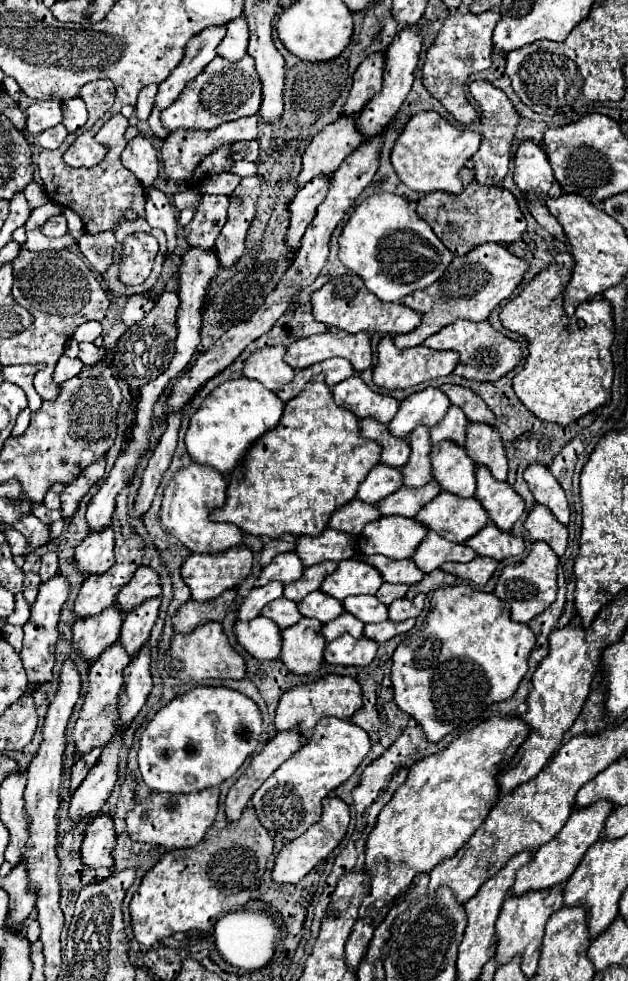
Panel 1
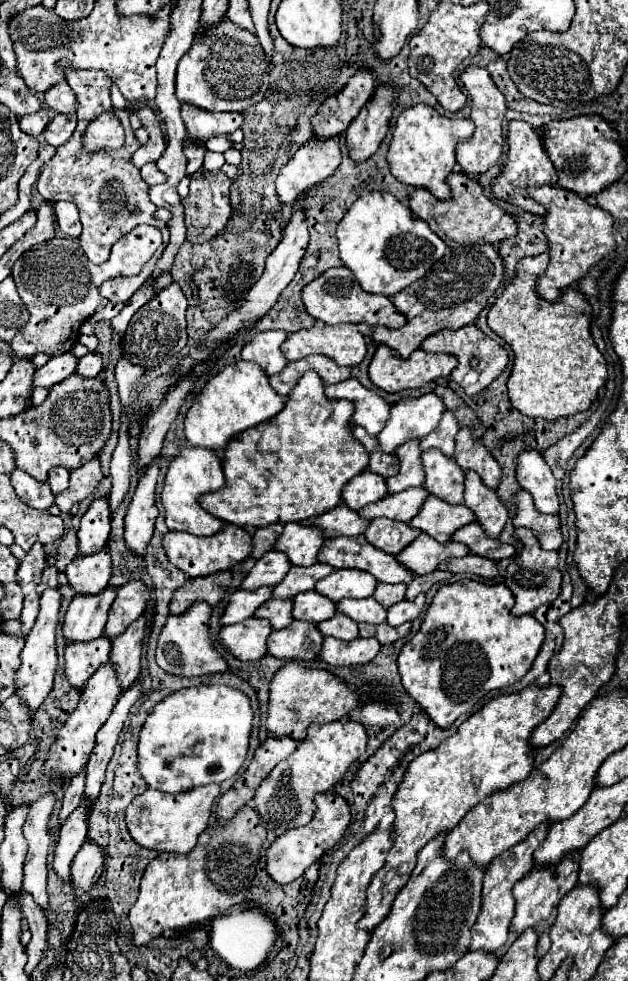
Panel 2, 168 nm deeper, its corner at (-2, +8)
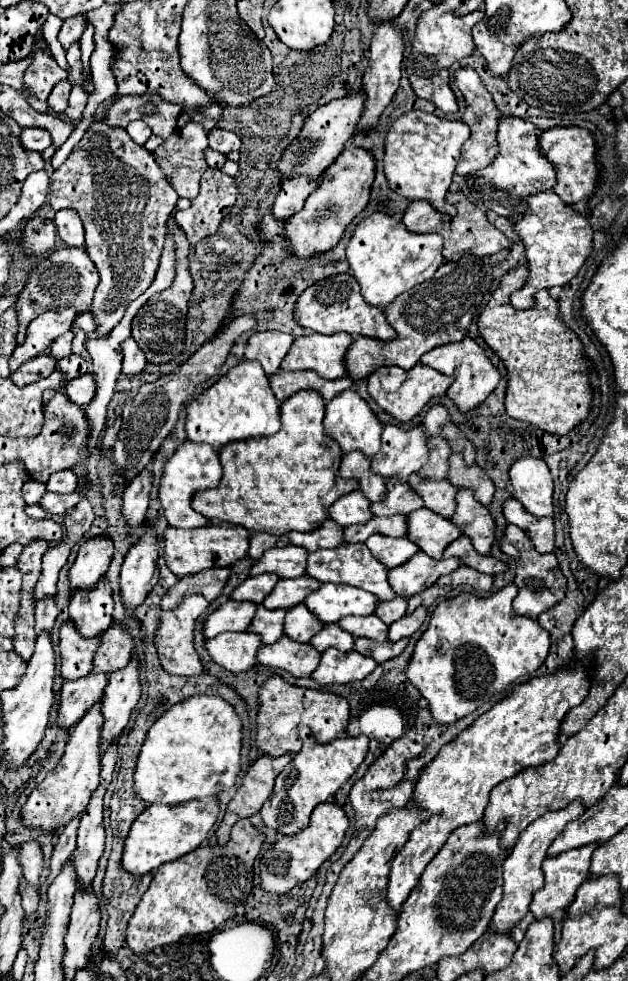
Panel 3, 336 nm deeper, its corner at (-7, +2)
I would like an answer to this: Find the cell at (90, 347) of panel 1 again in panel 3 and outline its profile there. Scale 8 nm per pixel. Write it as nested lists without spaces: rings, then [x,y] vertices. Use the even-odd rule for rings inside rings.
[[[89,373],[79,375],[79,377],[71,379],[71,383],[67,383],[65,393],[73,403],[89,405],[91,397],[95,397],[95,379]]]

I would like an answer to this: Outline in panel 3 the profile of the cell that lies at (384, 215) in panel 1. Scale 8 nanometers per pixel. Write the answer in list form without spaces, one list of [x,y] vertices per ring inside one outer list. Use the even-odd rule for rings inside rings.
[[[375,211],[357,223],[347,245],[347,261],[351,265],[351,275],[361,285],[363,299],[369,305],[385,309],[391,301],[395,301],[395,297],[435,275],[435,271],[445,263],[441,249],[443,241],[439,235],[415,235],[395,217]]]

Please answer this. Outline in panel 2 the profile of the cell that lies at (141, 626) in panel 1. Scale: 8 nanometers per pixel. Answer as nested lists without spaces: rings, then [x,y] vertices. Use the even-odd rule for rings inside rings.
[[[140,617],[122,635],[118,635],[118,639],[112,641],[110,663],[116,667],[116,677],[120,681],[122,691],[132,687],[140,675],[140,651],[142,651],[144,629],[146,621],[144,617]]]

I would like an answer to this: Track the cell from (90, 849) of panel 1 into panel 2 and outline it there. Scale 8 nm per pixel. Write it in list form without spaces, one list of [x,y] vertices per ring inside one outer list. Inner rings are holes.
[[[86,841],[82,845],[82,851],[72,861],[72,885],[74,885],[74,897],[78,903],[78,909],[82,909],[86,903],[92,901],[88,891],[92,885],[98,883],[102,875],[102,863],[104,863],[104,853],[94,841]]]

